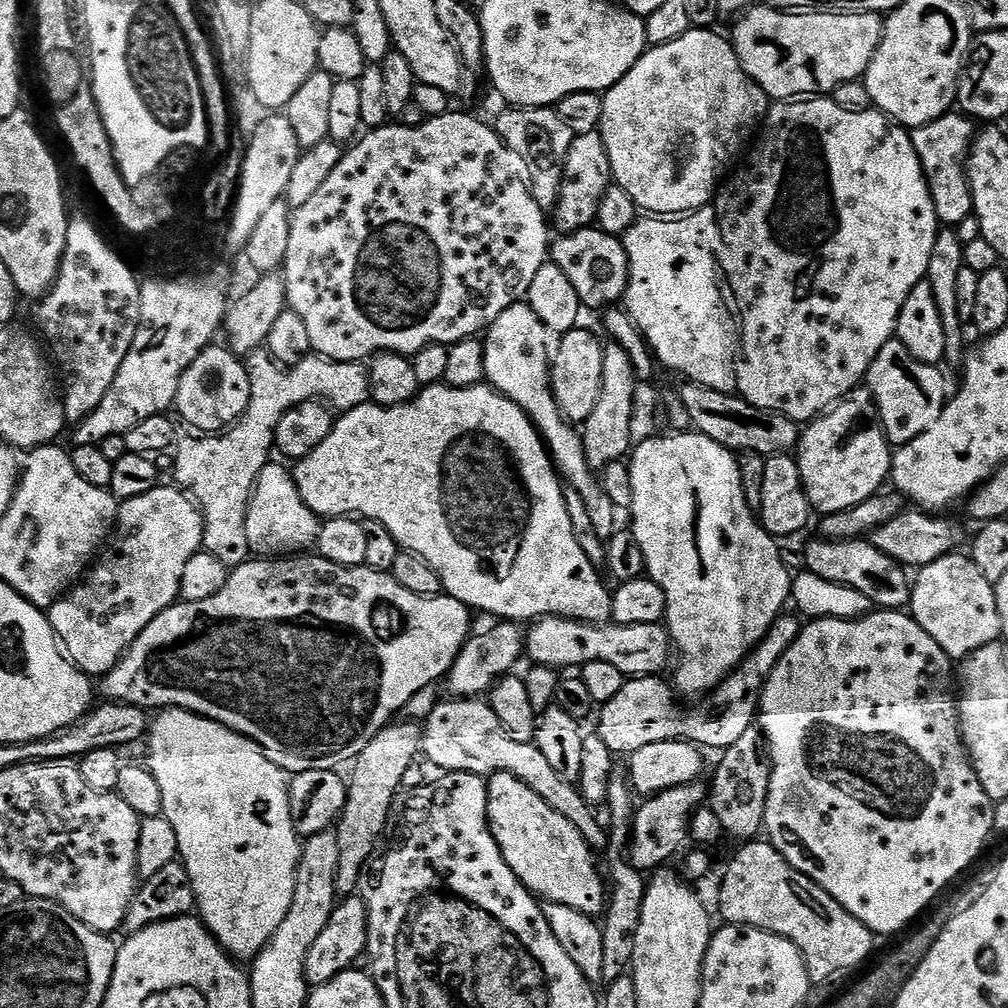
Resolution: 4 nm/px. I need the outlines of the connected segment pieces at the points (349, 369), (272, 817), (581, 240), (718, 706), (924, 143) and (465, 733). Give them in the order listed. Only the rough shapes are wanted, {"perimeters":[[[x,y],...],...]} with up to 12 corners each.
{"perimeters":[[[247,357],[250,398],[219,434],[181,435],[175,483],[203,551],[249,559],[248,503],[282,417],[369,403],[367,367]],[[169,708],[146,766],[199,919],[255,961],[294,902],[289,777]],[[589,226],[559,237],[550,260],[585,309],[628,289],[621,237]],[[781,614],[748,659],[680,716],[655,676],[625,679],[599,709],[613,754],[681,738],[734,746],[800,634]],[[949,111],[911,129],[936,219],[972,211],[973,121]],[[447,698],[422,728],[445,773],[509,772],[593,850],[609,833],[589,797],[491,703]]]}

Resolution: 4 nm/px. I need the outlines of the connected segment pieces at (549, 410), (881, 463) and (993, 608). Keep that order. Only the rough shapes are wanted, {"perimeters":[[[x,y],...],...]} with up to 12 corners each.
{"perimeters":[[[527,302],[483,337],[484,374],[535,424],[598,538],[618,509],[552,393],[548,329]],[[872,393],[801,431],[808,505],[826,517],[877,495],[892,471]],[[968,554],[915,573],[910,616],[956,662],[1002,636]]]}

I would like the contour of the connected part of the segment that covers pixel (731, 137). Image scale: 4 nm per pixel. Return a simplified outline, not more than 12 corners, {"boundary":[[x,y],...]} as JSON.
{"boundary":[[716,30],[603,93],[613,181],[668,218],[713,203],[770,97]]}

